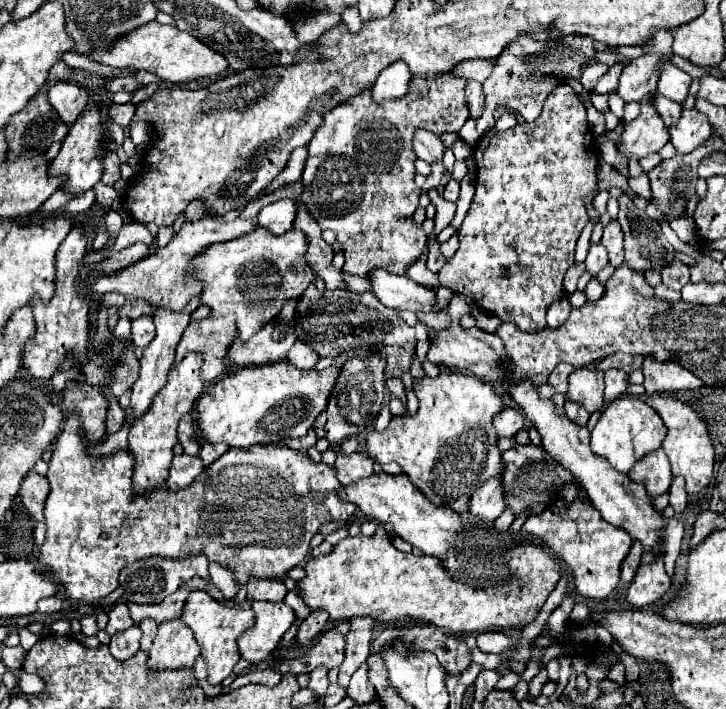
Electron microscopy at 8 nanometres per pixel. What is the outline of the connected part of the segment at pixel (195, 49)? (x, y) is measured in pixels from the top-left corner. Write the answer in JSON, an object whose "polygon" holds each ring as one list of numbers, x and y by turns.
{"polygon":[[153,21,151,25,143,25,141,29,135,29,135,33,127,33,127,37,121,37,119,45,115,45,111,53,103,53,103,57,93,59,111,67,145,69,165,83,185,83,197,77,221,75,229,69,227,59,223,59,219,51,211,49,209,45,203,45,187,31,179,31,175,25,161,25,157,21]]}

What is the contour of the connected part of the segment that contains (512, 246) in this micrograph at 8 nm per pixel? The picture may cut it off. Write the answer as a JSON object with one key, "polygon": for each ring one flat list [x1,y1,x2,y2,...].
{"polygon":[[563,83,563,87,551,93,543,105,543,113,533,123,517,123,507,131,487,131,477,141,475,153,475,197,459,227,459,249,437,273,439,283,453,293,473,299,473,303,501,321,515,323,525,333,541,331,545,329,547,307,563,295,563,275,575,263,575,243,589,221,585,199,597,193,599,157,587,125,587,109,575,109,575,91]]}

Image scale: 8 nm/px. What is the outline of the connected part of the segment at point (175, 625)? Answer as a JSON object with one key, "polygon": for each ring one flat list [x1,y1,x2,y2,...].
{"polygon":[[175,619,159,625,147,667,153,677,161,671,191,671,197,657,199,645,195,645,195,637,191,637,191,631]]}

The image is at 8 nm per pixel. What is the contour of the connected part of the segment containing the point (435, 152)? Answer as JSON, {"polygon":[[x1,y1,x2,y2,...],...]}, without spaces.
{"polygon":[[423,129,415,131,413,151,419,159,433,163,433,161,443,157,443,149,445,149,445,145,441,143,441,139,435,133,429,133,429,131,423,131]]}

